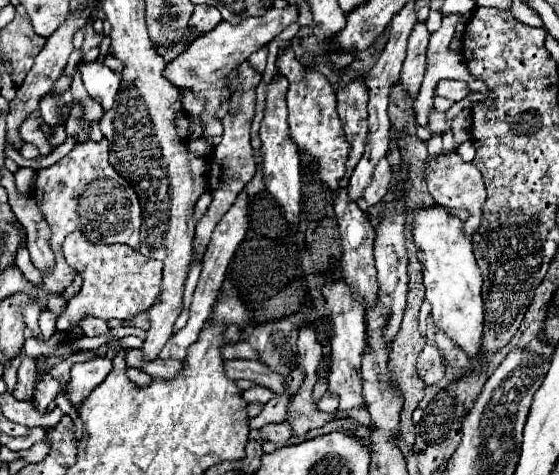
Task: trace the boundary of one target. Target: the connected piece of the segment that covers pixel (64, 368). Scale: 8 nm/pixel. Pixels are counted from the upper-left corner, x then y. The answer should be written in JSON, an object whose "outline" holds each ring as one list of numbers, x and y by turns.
{"outline":[[76,352,76,354,64,358,60,364,56,364,56,366,50,370,50,374,52,374,56,380,60,380,62,384,68,384,72,364,76,364,76,362,84,362,86,358,90,358,90,352]]}

